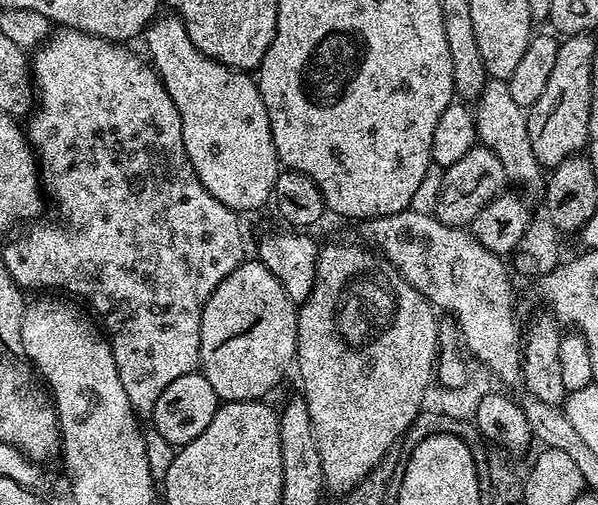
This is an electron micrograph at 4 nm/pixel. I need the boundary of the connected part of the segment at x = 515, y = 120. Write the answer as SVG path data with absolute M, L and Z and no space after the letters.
M489 79L484 83L484 90L474 102L476 115L476 136L479 144L494 151L502 162L502 171L506 171L508 181L521 190L545 188L546 177L542 172L542 166L534 155L534 147L530 147L530 131L528 130L528 113L514 103L510 96L510 87L507 81Z

